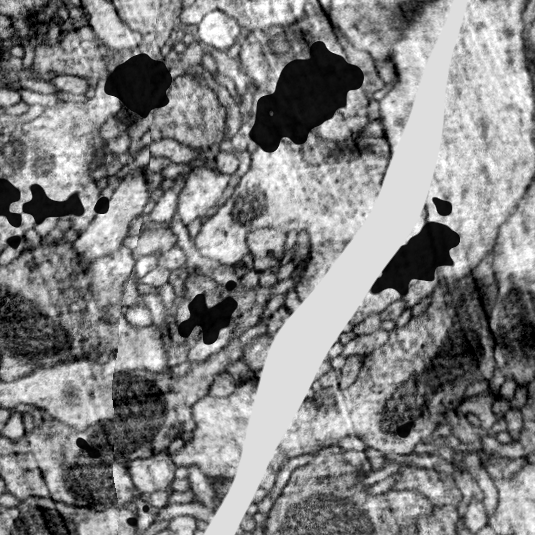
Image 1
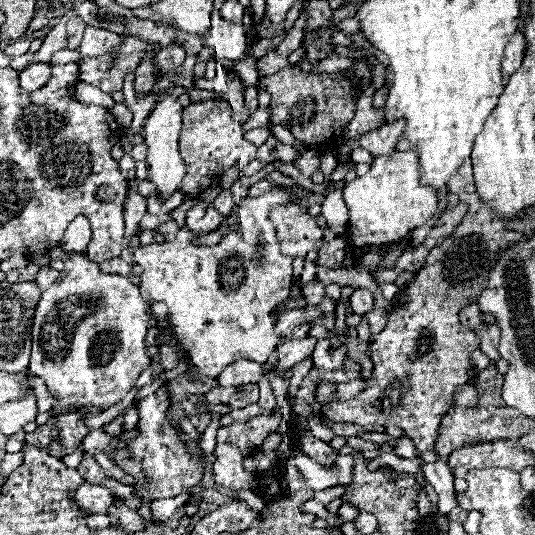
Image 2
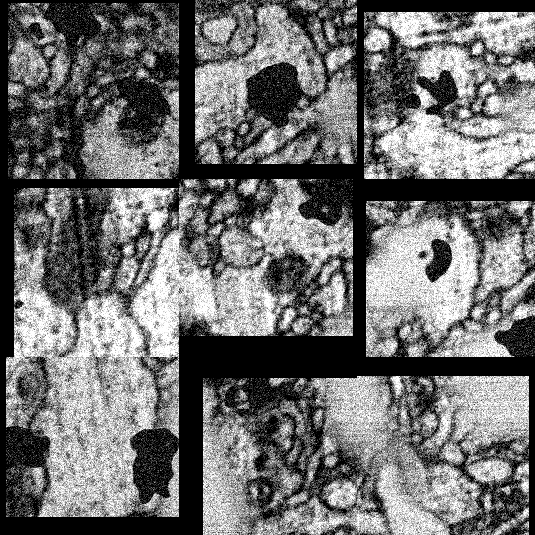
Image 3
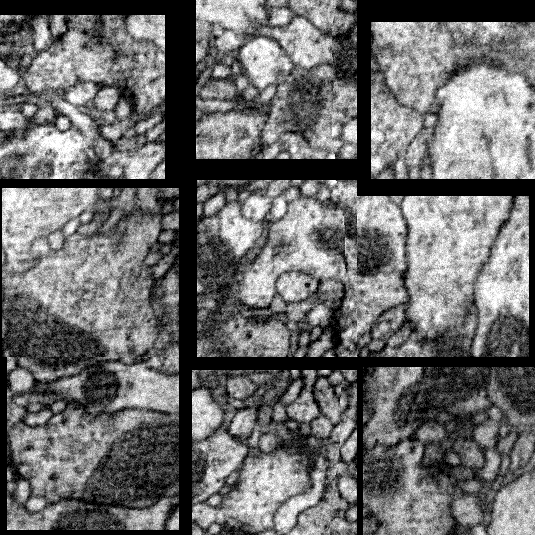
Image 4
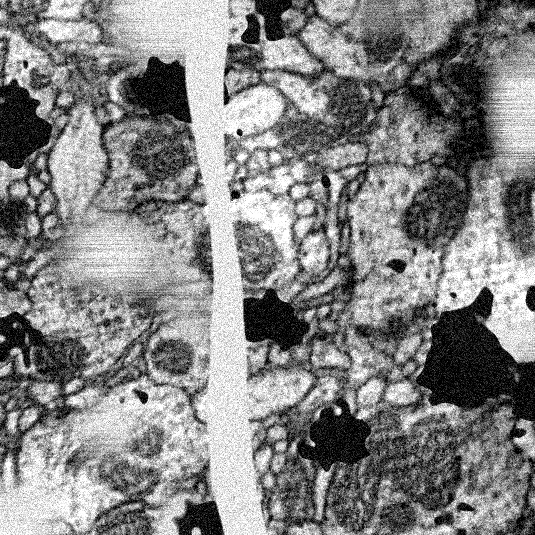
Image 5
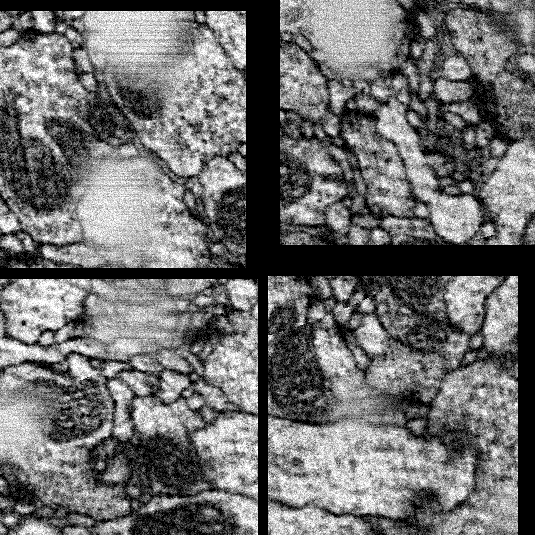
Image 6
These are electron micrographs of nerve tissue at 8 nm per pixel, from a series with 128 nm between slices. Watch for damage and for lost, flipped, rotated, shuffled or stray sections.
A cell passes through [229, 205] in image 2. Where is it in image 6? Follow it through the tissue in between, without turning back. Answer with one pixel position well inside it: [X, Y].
[338, 217]

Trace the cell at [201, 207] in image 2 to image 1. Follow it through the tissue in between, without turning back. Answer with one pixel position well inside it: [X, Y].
[203, 189]

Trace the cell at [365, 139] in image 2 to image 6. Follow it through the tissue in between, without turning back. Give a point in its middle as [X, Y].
[371, 337]

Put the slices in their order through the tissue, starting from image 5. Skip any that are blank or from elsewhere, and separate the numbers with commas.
5, 6, 4, 1, 3, 2

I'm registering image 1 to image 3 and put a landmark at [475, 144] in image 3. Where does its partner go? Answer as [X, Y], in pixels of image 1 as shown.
[33, 398]

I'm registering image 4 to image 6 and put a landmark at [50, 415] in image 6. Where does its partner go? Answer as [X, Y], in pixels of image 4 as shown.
[393, 496]

